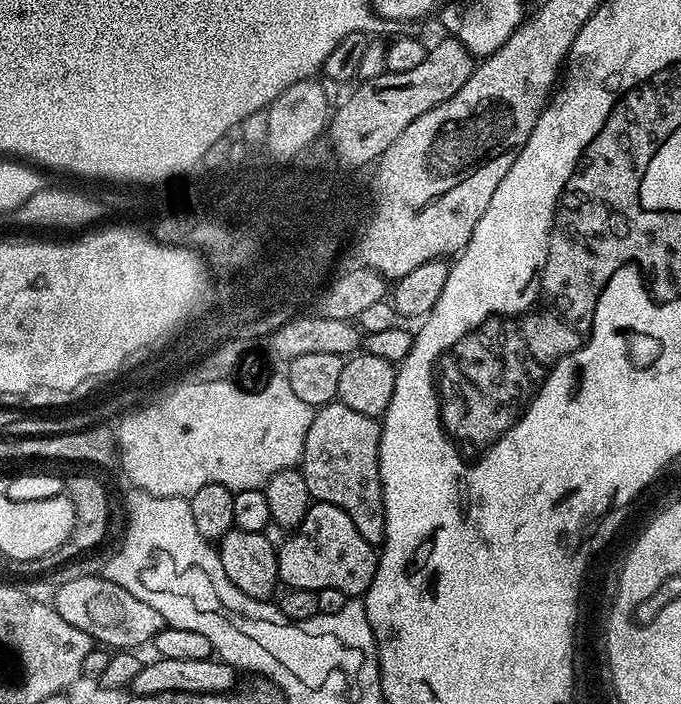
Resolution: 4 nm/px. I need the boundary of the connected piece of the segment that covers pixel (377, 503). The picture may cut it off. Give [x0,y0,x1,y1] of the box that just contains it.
[298,402,384,546]

